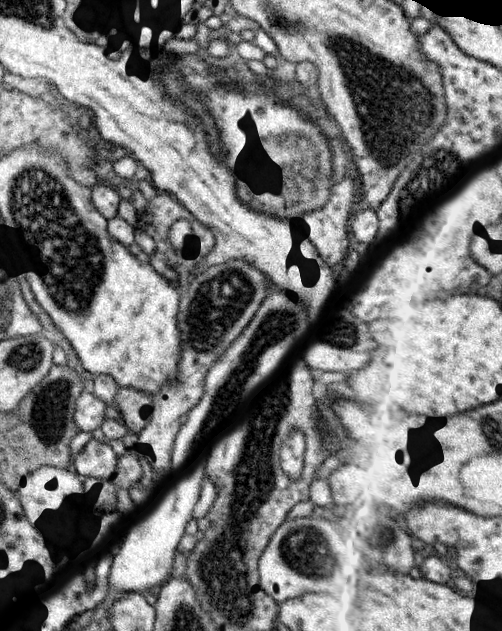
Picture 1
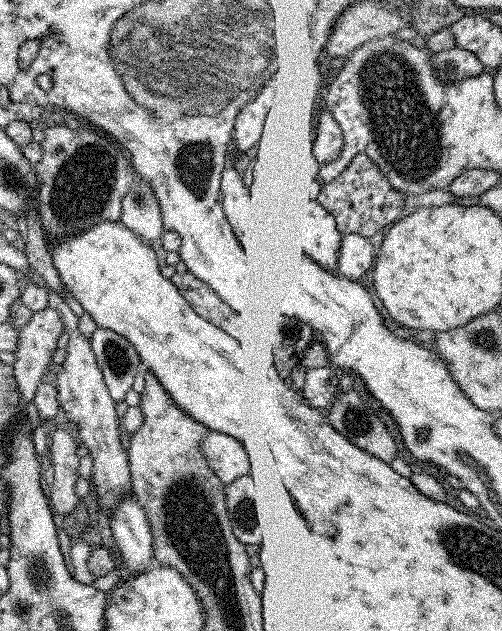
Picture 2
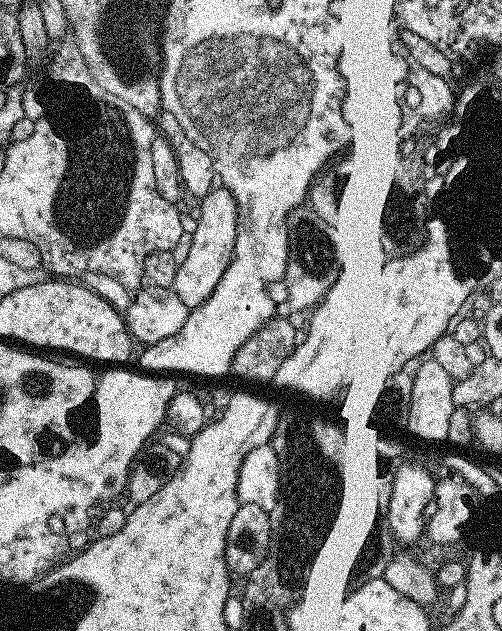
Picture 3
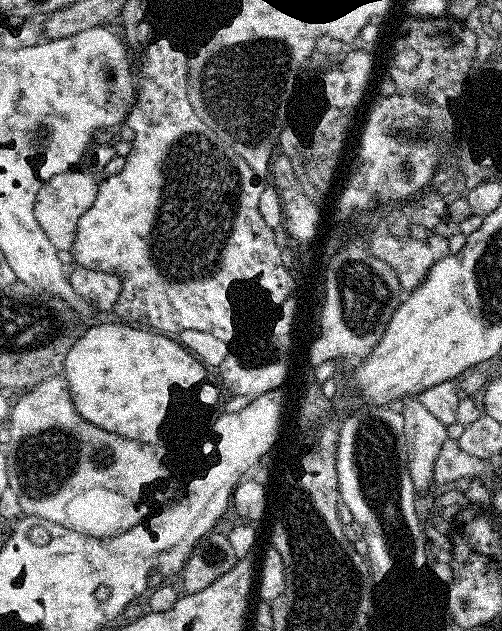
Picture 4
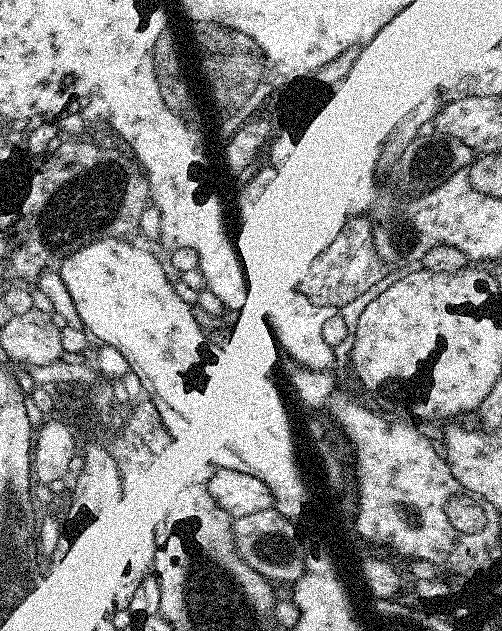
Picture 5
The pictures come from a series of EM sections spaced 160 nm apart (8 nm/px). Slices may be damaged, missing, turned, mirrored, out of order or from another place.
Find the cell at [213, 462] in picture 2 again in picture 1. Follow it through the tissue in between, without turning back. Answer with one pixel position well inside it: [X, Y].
[306, 554]

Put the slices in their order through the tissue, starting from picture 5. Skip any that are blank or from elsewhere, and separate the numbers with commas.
5, 2, 3, 4, 1

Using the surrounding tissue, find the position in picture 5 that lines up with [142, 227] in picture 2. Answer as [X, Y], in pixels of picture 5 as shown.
[153, 237]

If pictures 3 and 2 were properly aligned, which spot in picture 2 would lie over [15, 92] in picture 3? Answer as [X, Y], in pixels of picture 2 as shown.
[470, 18]

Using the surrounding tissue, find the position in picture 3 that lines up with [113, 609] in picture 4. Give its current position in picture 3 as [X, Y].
[64, 536]

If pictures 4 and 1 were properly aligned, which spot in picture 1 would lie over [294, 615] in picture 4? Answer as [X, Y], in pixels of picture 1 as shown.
[252, 607]

